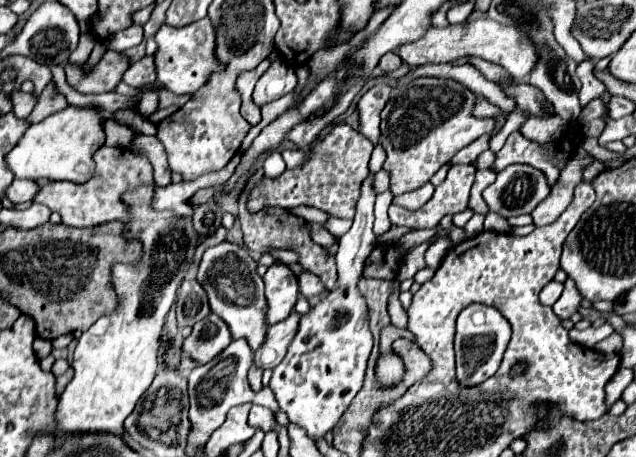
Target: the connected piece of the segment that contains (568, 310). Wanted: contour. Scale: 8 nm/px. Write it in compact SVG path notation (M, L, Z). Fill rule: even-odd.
M568 278L568 280L564 282L564 292L562 292L562 296L558 298L558 302L556 302L552 308L554 308L554 312L556 312L558 318L570 318L572 314L578 312L580 304L582 304L582 294L580 294L580 290L576 288L574 280Z

